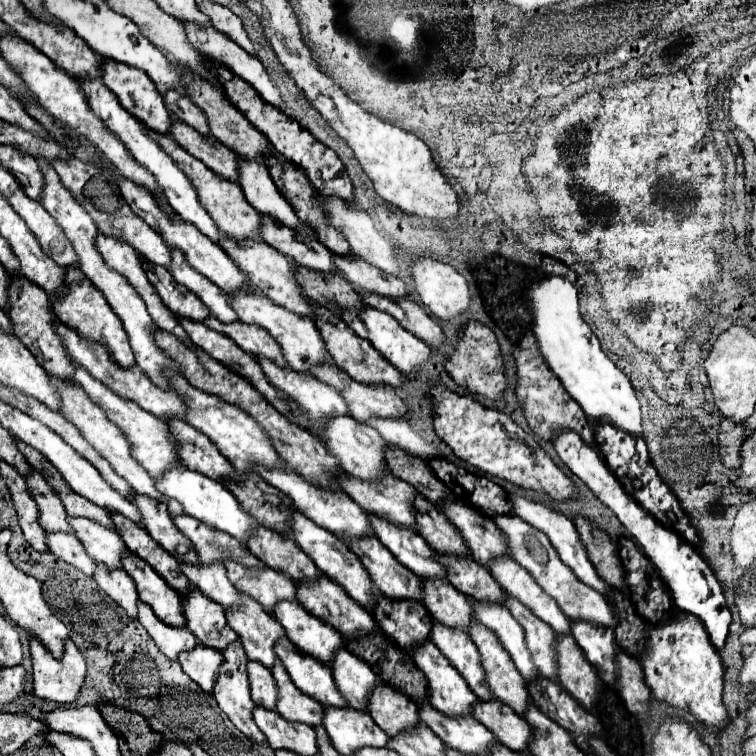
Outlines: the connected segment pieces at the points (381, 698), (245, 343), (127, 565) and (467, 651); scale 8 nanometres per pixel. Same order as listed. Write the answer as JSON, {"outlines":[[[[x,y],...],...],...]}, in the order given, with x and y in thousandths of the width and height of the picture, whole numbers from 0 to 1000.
{"outlines":[[[[503,902],[487,921],[487,944],[513,971],[524,974],[556,955],[553,934],[524,910]]],[[[275,418],[270,423],[270,429],[280,437],[288,437],[288,439],[299,442],[302,447],[307,447],[320,463],[325,463],[331,468],[347,468],[347,471],[357,474],[360,479],[365,479],[368,484],[378,484],[370,458],[365,455],[365,450],[360,450],[360,444],[354,439],[349,439],[349,434],[344,434],[339,429],[323,429],[320,423],[296,429],[296,426],[288,426],[283,418]]],[[[167,728],[161,751],[180,770],[183,791],[198,799],[204,812],[214,823],[225,828],[243,828],[243,810],[238,810],[238,786],[225,778],[217,765],[201,754],[196,743]]],[[[571,823],[569,847],[582,857],[582,862],[595,873],[595,878],[611,892],[611,897],[619,902],[619,907],[632,923],[638,926],[651,923],[651,915],[643,905],[643,894],[635,878],[632,857],[611,831],[593,831],[587,825]]]]}

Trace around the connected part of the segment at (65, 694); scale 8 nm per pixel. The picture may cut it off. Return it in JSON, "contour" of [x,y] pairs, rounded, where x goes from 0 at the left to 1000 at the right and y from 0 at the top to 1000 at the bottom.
{"contour":[[[40,839],[40,870],[42,870],[42,902],[45,902],[45,918],[61,926],[71,926],[79,931],[101,926],[111,899],[114,899],[114,876],[101,857],[101,852],[90,844],[85,852],[85,868],[74,873],[69,862],[48,844]]]}

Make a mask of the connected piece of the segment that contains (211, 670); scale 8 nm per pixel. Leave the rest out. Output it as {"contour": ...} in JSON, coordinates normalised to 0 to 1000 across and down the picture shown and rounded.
{"contour":[[[262,852],[251,862],[238,862],[235,876],[241,878],[241,886],[259,902],[265,910],[280,918],[283,910],[283,894],[291,884],[291,876],[296,873],[294,862],[286,857],[275,857]]]}

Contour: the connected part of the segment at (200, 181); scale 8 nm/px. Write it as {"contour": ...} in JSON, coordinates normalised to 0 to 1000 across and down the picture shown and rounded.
{"contour":[[[196,172],[196,180],[201,180],[201,185],[206,185],[206,190],[212,196],[217,196],[217,201],[230,212],[230,217],[251,235],[254,246],[262,254],[262,265],[265,270],[272,275],[272,280],[278,283],[278,288],[286,294],[286,299],[291,302],[291,307],[296,307],[304,315],[312,317],[323,317],[323,315],[341,315],[341,302],[344,302],[344,283],[328,270],[328,265],[323,262],[320,249],[312,241],[296,238],[291,233],[286,233],[278,222],[272,222],[265,212],[259,212],[257,206],[251,206],[249,201],[243,201],[243,196],[238,196],[225,180],[217,180],[212,175],[201,175]]]}

